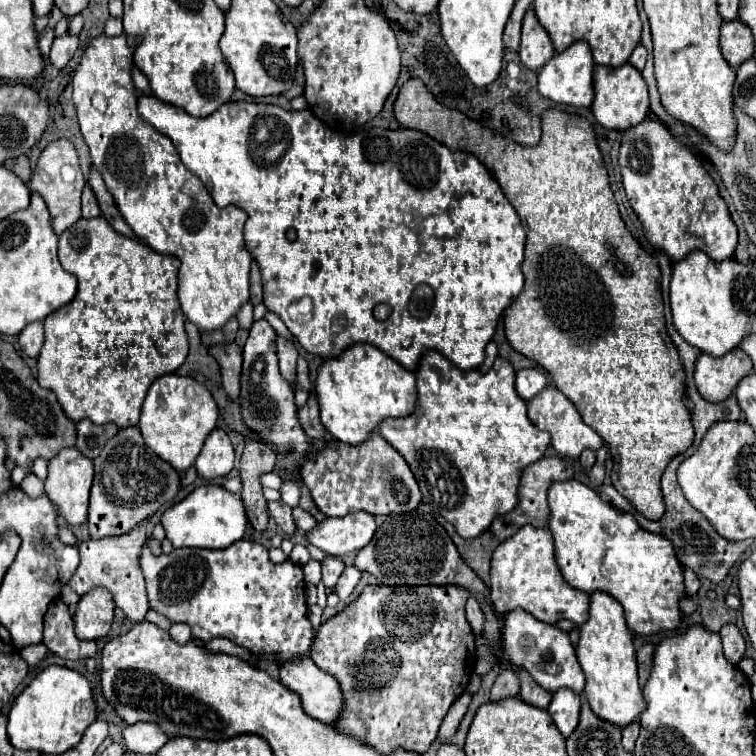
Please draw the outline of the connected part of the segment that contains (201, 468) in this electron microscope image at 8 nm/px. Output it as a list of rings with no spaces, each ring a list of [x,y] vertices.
[[[215,428],[205,440],[203,450],[197,456],[195,468],[199,476],[203,476],[205,480],[213,480],[213,478],[227,476],[233,470],[233,460],[235,454],[229,436],[225,434],[225,430]]]

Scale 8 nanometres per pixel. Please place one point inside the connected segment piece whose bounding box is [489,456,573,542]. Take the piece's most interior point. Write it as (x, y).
(532, 508)

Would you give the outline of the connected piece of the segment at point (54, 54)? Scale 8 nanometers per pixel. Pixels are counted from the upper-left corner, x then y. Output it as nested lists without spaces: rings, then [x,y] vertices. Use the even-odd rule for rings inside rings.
[[[63,34],[63,36],[55,38],[55,42],[53,42],[53,46],[51,46],[51,54],[49,54],[51,64],[53,64],[55,68],[59,68],[59,70],[61,70],[61,68],[65,68],[65,66],[67,66],[67,62],[71,60],[71,56],[75,54],[77,46],[79,46],[77,36]]]

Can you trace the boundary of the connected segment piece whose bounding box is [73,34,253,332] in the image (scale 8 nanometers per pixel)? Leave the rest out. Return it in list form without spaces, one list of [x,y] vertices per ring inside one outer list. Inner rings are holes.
[[[101,34],[81,56],[81,62],[73,76],[73,104],[85,144],[89,146],[93,166],[101,172],[107,190],[111,192],[123,220],[135,232],[135,236],[153,246],[161,254],[171,254],[181,260],[179,268],[179,304],[187,322],[195,324],[201,332],[221,330],[241,306],[249,302],[249,270],[253,256],[245,246],[243,224],[247,214],[237,206],[219,208],[203,182],[193,176],[181,162],[173,142],[147,126],[137,112],[137,90],[131,80],[133,52],[129,50],[125,34],[109,38]]]

